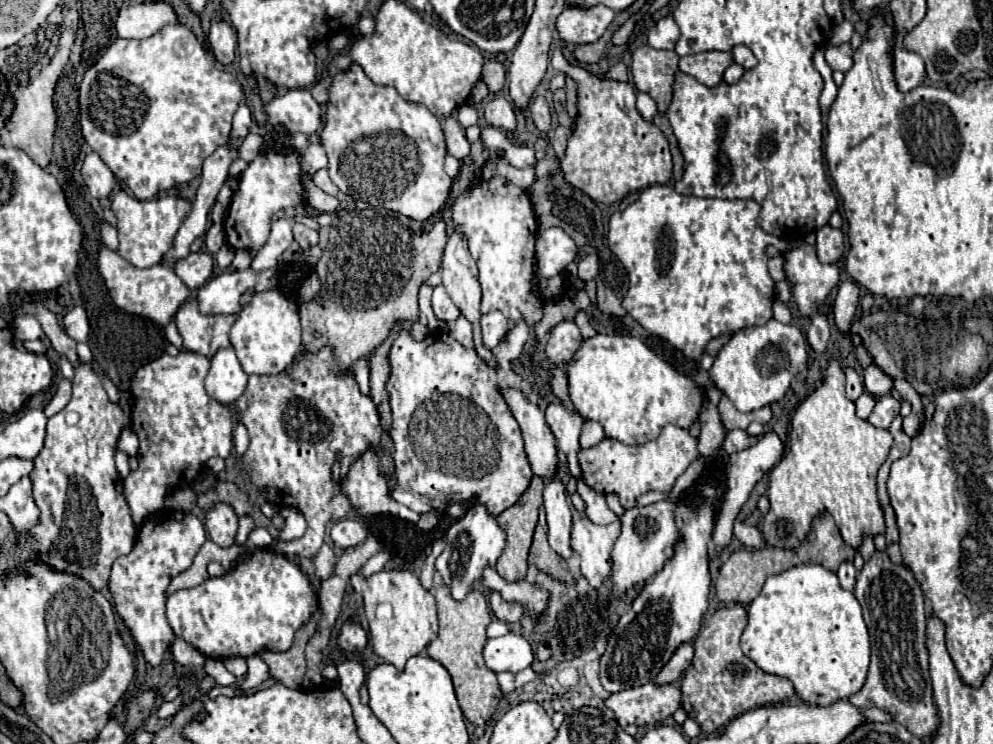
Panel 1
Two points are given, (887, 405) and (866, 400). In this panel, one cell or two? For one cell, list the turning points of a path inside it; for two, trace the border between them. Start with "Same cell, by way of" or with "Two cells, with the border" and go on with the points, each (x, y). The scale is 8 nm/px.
Two cells, with the border (867, 420), (869, 418), (869, 415), (871, 414), (871, 411), (873, 411), (873, 407), (875, 407), (876, 398)

